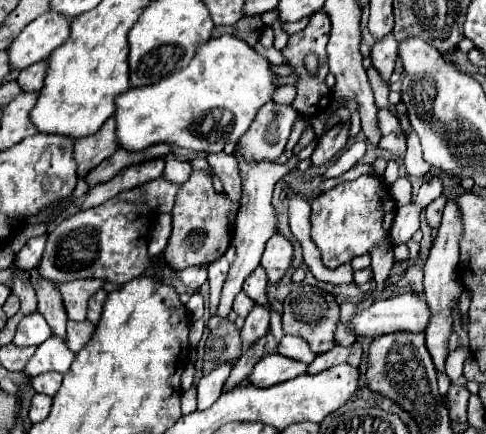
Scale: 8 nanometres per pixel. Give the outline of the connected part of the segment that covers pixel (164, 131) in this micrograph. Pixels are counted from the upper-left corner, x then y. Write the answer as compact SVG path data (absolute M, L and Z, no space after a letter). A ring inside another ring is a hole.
M221 35L219 39L211 39L207 41L207 45L199 47L199 53L193 57L191 65L187 65L179 73L171 73L171 77L165 77L165 81L159 81L155 85L129 89L127 93L117 97L115 119L117 119L119 145L125 147L127 151L139 151L155 143L169 143L169 145L185 147L191 151L219 153L223 151L227 141L237 143L249 131L251 123L255 121L257 111L267 101L271 101L273 93L279 89L279 85L275 83L277 77L279 75L271 69L271 61L263 57L261 53L257 53L253 47L249 47L245 41L231 35ZM209 113L215 117L215 127L207 135L195 133L193 125L199 119L207 117Z

